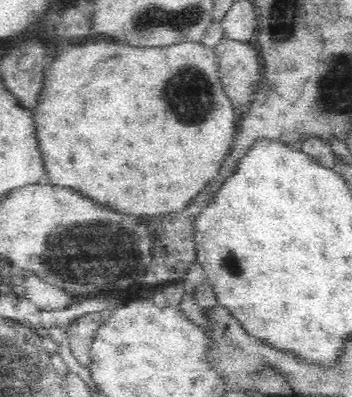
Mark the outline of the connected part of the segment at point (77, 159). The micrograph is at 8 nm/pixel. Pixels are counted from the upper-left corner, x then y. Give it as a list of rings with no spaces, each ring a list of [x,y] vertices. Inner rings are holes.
[[[87,41],[84,45],[65,47],[53,56],[50,70],[46,73],[43,89],[33,111],[42,165],[47,169],[53,185],[71,187],[83,197],[89,197],[95,203],[105,205],[107,209],[117,213],[135,215],[135,217],[157,217],[185,209],[195,197],[195,193],[199,193],[199,189],[203,189],[207,181],[213,180],[215,173],[219,171],[220,165],[231,151],[235,139],[235,123],[239,121],[235,109],[223,89],[214,48],[205,46],[202,42],[180,41],[155,47],[129,47],[129,45],[111,45],[107,41],[99,41],[99,43]]]

